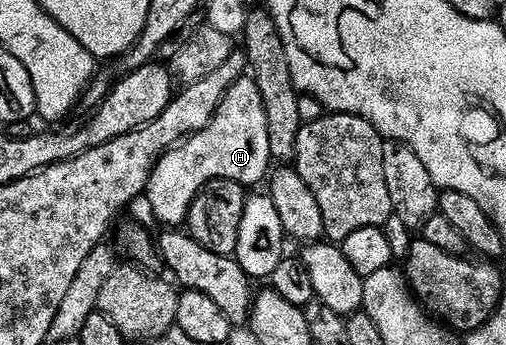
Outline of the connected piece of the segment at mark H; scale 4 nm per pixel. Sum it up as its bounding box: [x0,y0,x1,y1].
[145,76,272,228]

